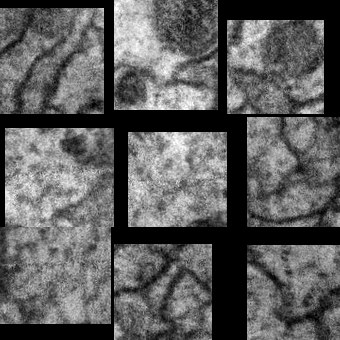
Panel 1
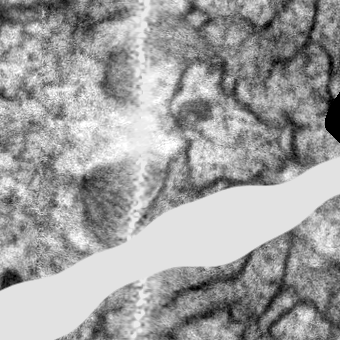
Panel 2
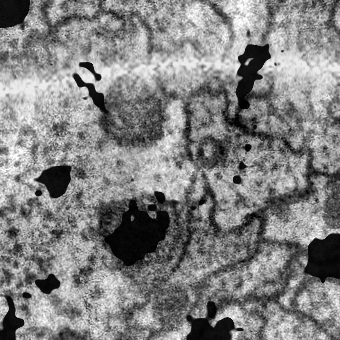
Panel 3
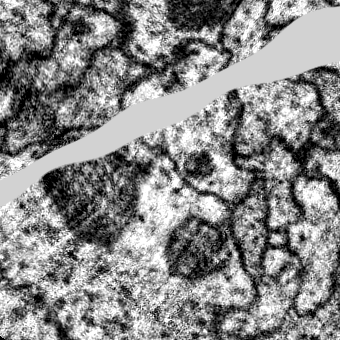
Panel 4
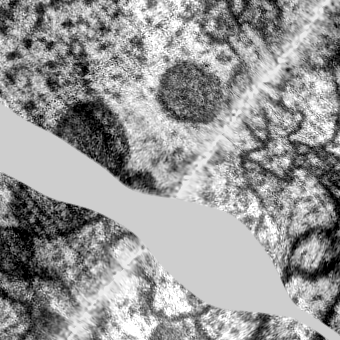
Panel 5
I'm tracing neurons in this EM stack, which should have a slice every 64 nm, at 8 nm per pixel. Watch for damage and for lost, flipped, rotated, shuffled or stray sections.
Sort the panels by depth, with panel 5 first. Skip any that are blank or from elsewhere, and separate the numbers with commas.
5, 4, 3, 2, 1

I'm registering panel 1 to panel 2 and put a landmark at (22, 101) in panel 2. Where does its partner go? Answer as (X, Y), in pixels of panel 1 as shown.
(98, 241)

